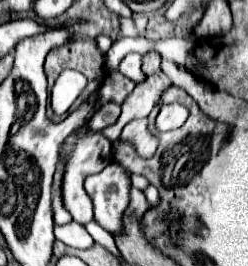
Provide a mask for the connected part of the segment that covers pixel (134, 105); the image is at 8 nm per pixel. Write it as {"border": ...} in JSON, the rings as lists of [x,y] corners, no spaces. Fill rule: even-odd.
{"border":[[[161,71],[157,75],[153,75],[153,77],[147,77],[147,79],[143,79],[143,75],[141,75],[139,81],[137,81],[135,91],[129,95],[127,103],[123,103],[123,107],[121,107],[119,121],[115,125],[107,127],[103,131],[103,135],[107,135],[111,141],[117,141],[121,131],[123,131],[123,125],[127,125],[131,119],[147,117],[155,105],[161,105],[161,95],[169,87],[173,87],[173,83]]]}

